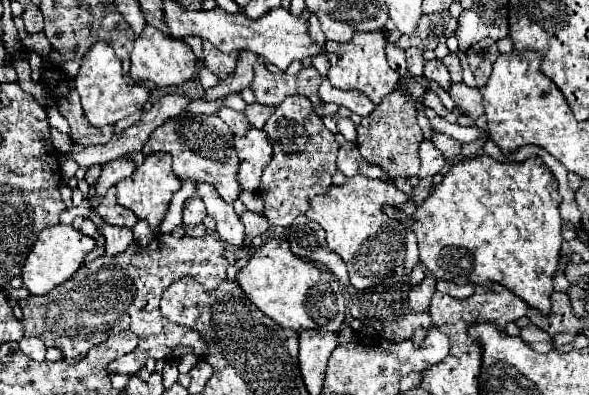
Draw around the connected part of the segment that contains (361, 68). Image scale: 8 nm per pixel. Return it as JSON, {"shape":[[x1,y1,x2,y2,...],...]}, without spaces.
{"shape":[[357,32,357,36,353,36,351,42,339,44,339,48,333,54,329,54,329,62,331,62,331,68,327,72,329,82,335,88,341,88,341,90,359,90,375,106,379,106,381,100,397,88,399,78,401,78,387,64,385,44,387,44,385,42,385,32]]}

